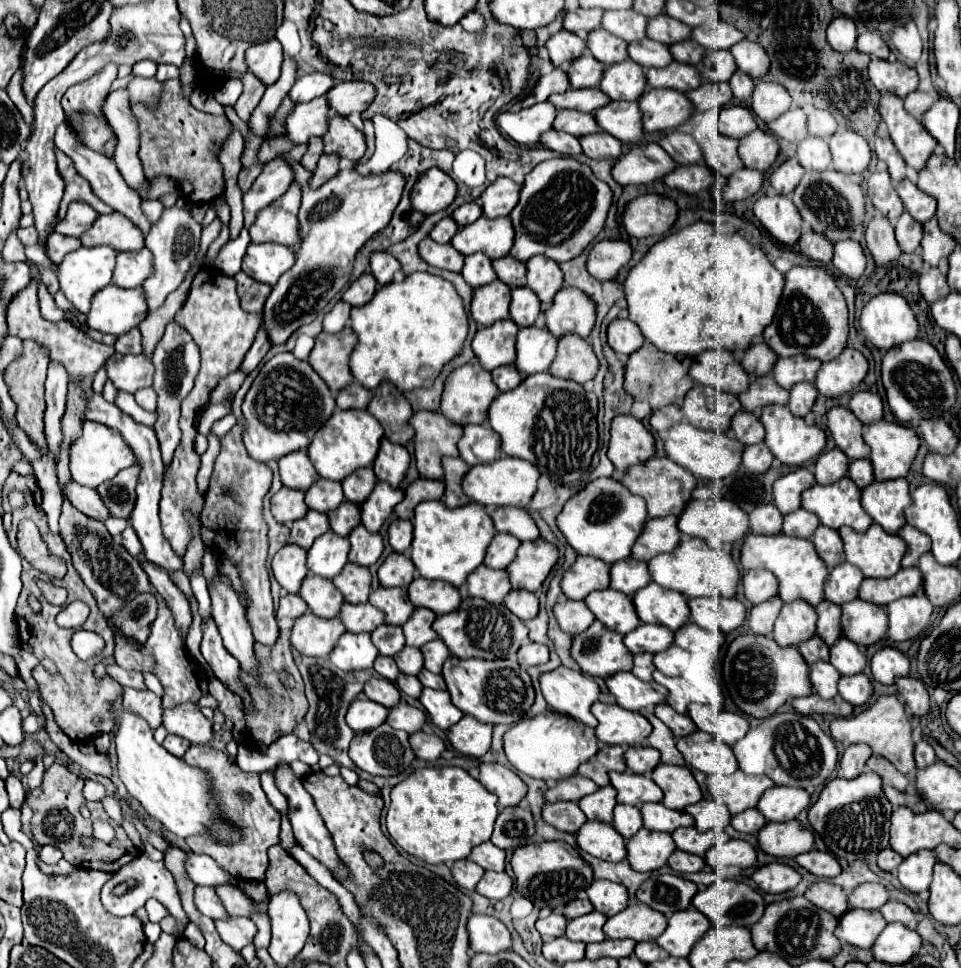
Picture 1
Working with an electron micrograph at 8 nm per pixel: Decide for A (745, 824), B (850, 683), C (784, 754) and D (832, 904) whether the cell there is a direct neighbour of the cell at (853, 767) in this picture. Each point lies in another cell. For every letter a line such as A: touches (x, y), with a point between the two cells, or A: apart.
A: apart
B: apart
C: touches (838, 763)
D: apart

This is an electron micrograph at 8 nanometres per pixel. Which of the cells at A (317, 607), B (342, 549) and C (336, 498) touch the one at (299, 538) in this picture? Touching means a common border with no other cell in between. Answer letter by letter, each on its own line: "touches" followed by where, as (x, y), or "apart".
A: apart
B: touches (317, 537)
C: touches (317, 511)

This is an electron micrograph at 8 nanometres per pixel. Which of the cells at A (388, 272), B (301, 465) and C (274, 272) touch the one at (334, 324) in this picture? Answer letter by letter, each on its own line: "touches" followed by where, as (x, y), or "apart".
A: apart
B: apart
C: apart

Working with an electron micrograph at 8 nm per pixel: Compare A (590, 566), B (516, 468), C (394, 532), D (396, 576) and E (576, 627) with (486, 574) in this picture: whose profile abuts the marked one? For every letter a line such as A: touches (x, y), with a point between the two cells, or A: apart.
A: apart
B: apart
C: apart
D: apart
E: apart

